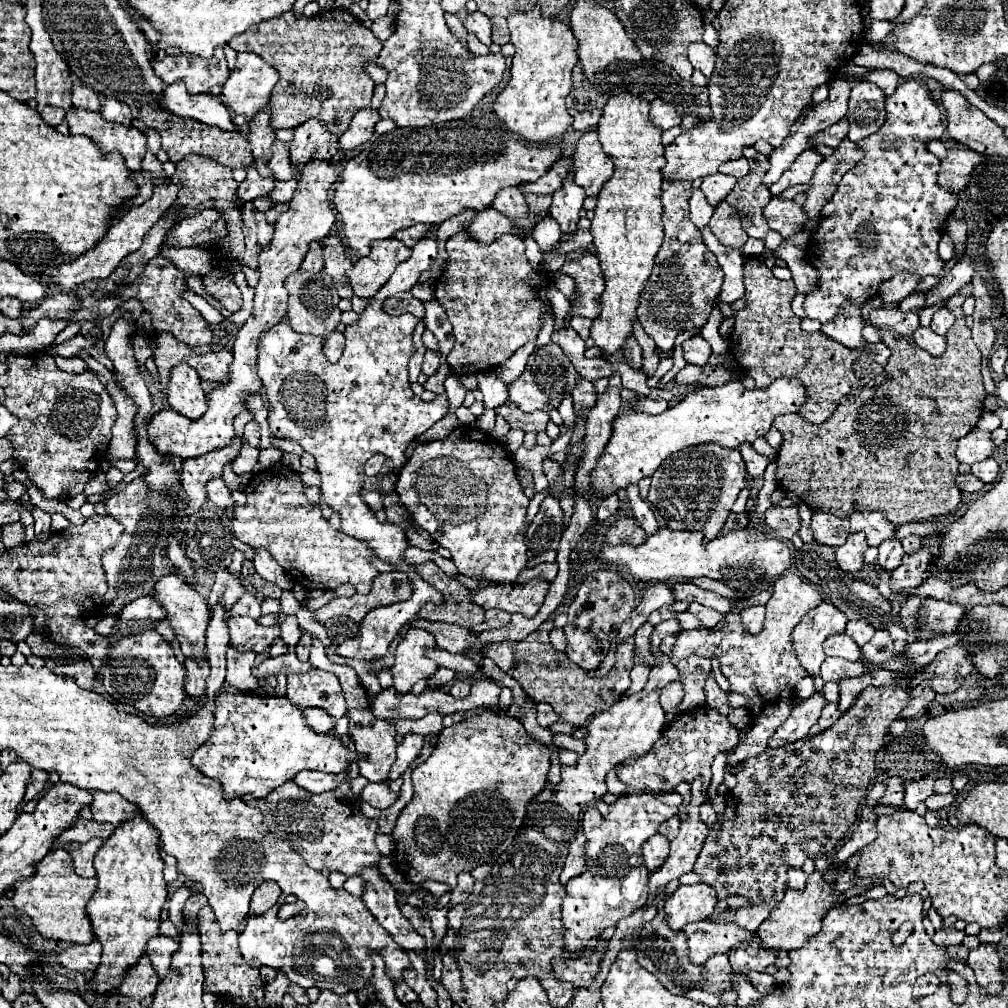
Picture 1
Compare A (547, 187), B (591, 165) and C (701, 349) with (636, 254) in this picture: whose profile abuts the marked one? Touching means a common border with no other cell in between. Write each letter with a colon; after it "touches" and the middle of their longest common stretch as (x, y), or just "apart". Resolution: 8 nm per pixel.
A: apart
B: touches (608, 157)
C: apart

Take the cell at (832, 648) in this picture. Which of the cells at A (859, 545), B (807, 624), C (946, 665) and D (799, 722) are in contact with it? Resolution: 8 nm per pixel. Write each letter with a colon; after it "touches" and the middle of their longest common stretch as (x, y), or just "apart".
A: apart
B: touches (826, 638)
C: apart
D: apart

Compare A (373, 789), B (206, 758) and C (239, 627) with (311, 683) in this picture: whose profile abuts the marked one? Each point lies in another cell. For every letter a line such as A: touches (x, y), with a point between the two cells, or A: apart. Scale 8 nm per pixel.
A: apart
B: touches (294, 702)
C: apart

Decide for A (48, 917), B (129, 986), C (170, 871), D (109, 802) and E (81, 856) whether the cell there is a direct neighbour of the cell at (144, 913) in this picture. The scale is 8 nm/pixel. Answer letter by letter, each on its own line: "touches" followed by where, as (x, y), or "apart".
A: touches (87, 911)
B: touches (126, 970)
C: touches (163, 867)
D: touches (127, 819)
E: touches (94, 856)

